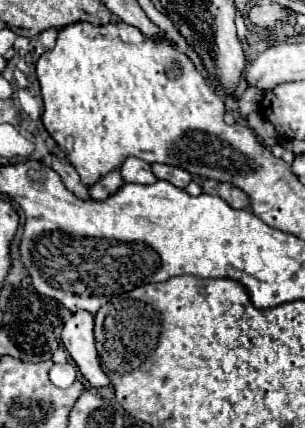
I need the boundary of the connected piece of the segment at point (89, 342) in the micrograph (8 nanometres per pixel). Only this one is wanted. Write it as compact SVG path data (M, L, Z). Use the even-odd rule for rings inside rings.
M76 312L62 330L62 344L68 350L68 354L72 356L72 360L76 362L82 378L94 386L94 388L102 388L102 386L112 386L110 378L102 372L100 362L98 362L98 354L94 348L94 318L88 312Z

